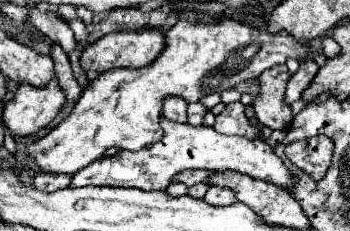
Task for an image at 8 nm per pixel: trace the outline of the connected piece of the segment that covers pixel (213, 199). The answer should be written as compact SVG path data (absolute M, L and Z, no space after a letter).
M212 185L208 189L208 193L204 195L204 199L210 205L230 205L230 203L236 201L234 199L234 191L232 189L222 189L220 185Z

